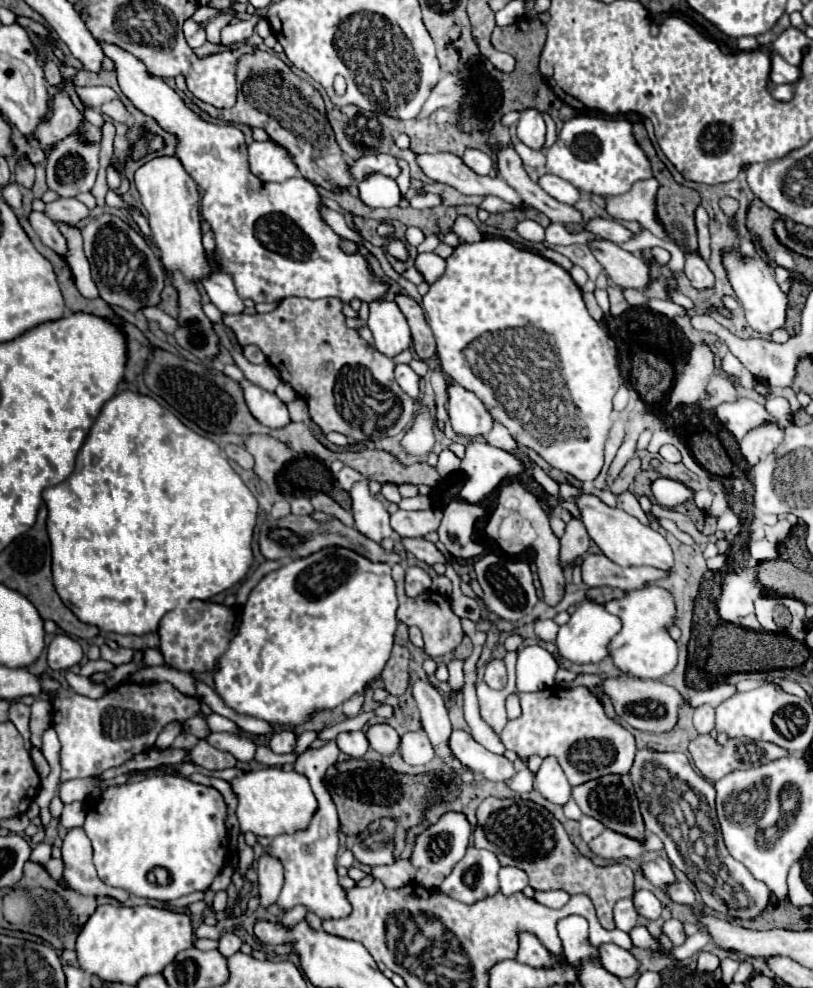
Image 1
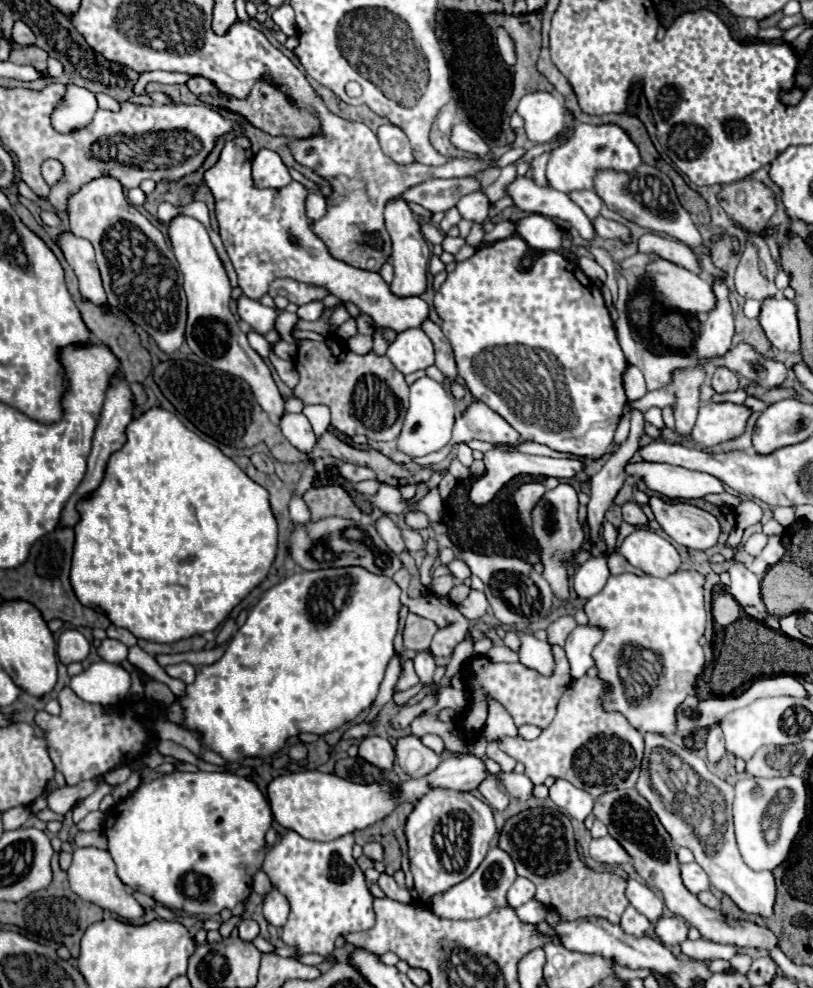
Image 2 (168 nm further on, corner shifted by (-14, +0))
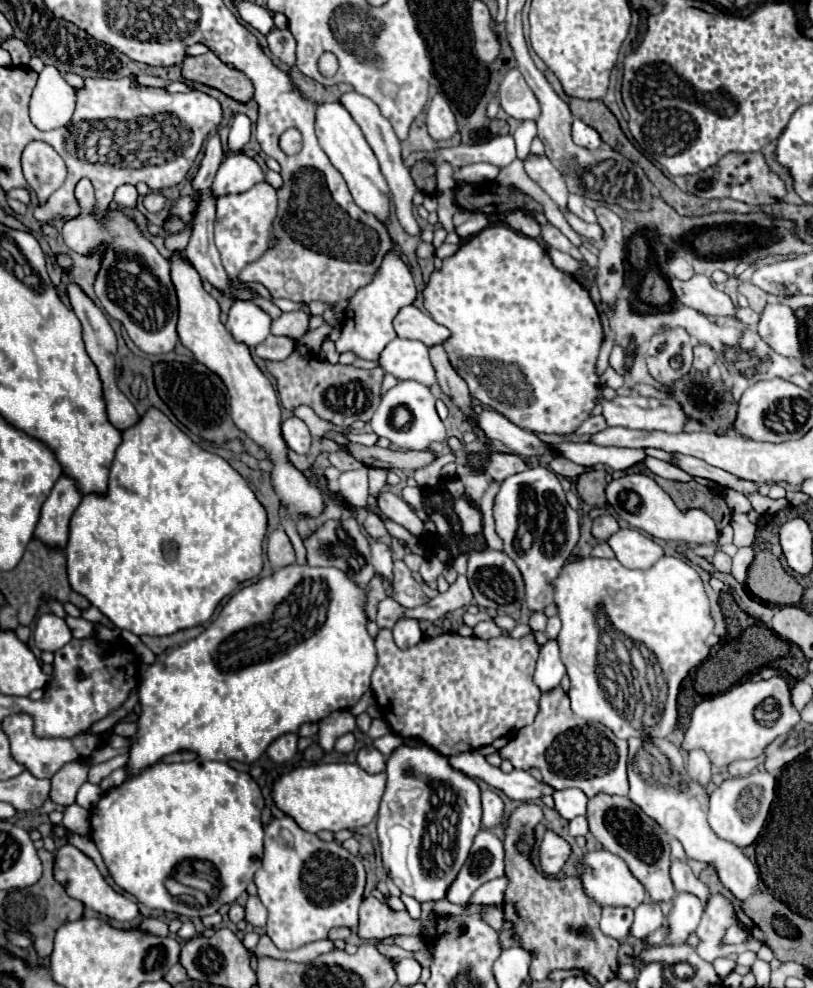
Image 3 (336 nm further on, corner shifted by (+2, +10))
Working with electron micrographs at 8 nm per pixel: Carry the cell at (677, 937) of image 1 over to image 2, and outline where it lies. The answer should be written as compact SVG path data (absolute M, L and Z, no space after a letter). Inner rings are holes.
M660 917L654 933L664 945L680 945L688 935L688 925L680 917Z

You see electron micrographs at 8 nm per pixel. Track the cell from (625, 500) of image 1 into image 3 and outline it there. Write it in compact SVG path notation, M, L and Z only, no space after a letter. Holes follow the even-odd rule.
M604 513L604 515L596 517L594 523L592 523L592 535L596 539L608 539L618 529L620 529L620 525L618 525L618 521L610 513Z

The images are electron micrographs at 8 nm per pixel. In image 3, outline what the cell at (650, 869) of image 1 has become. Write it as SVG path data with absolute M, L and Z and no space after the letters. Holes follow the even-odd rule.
M686 859L672 861L672 865L670 865L670 877L674 881L676 891L694 893L696 897L700 897L702 903L708 901L708 887L698 881L698 877L692 873L692 869L690 869L690 865L688 865Z

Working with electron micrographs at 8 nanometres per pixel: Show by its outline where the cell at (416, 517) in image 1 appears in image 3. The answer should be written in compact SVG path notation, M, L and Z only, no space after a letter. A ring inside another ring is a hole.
M380 493L378 495L378 507L388 519L404 525L414 535L422 533L422 521L418 519L418 515L410 509L410 505L402 497L398 497L394 493Z

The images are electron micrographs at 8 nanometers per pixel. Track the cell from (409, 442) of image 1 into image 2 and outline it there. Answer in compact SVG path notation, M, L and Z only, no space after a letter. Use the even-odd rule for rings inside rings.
M430 377L418 379L410 387L410 405L404 417L404 427L396 439L398 449L410 457L420 457L440 451L450 443L452 427L454 427L454 401L450 393Z

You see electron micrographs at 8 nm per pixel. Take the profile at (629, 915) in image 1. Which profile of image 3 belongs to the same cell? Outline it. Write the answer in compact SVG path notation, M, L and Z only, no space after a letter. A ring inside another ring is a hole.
M604 907L600 929L602 933L618 941L626 941L632 927L632 919L634 919L634 911L630 907Z

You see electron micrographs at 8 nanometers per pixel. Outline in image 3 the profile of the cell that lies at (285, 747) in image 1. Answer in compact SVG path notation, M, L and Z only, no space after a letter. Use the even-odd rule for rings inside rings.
M286 733L286 735L278 737L276 741L272 741L266 753L268 753L268 757L272 761L284 763L284 761L288 761L288 759L294 757L294 753L296 753L296 741L298 741L298 735Z

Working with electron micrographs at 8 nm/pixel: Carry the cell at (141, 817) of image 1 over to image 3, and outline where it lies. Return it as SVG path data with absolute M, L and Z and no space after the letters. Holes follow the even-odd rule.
M186 761L186 763L154 763L126 779L120 787L110 789L102 795L90 815L90 839L96 843L112 879L124 891L132 893L142 905L150 909L164 909L170 913L186 915L186 917L202 917L202 911L190 907L182 901L176 901L164 881L172 873L174 865L184 859L206 859L218 871L220 893L216 897L216 905L234 903L236 897L246 889L252 881L256 869L260 867L262 857L262 823L260 813L264 807L264 797L260 787L248 773L240 773L222 761Z

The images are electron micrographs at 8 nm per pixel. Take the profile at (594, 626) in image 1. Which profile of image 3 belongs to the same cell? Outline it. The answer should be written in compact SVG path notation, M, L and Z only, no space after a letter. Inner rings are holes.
M548 639L540 649L534 681L540 687L540 691L548 691L548 689L554 689L556 685L560 685L564 675L566 675L566 667L560 657L558 639Z

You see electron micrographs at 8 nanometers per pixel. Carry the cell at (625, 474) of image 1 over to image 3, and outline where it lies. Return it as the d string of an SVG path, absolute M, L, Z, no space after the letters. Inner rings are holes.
M590 471L578 477L576 487L578 487L578 495L584 499L584 503L588 503L590 507L604 507L606 505L606 471Z

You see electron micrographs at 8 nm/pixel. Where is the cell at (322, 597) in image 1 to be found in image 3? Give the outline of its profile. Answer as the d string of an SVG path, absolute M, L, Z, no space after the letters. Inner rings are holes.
M288 565L282 569L276 569L270 577L264 577L252 585L242 587L238 593L230 597L230 601L222 607L220 615L212 625L200 633L196 639L172 649L164 659L160 657L156 663L152 663L138 687L140 703L142 703L142 715L138 719L138 733L134 737L134 745L130 749L130 761L128 769L132 773L138 773L154 763L158 763L164 755L176 753L180 749L190 749L196 751L202 759L216 759L216 761L242 761L242 763L254 763L266 747L280 735L284 733L298 733L302 723L318 723L324 717L328 717L332 711L338 709L352 709L358 699L370 691L370 675L376 667L376 649L374 641L368 635L368 615L366 615L366 593L368 587L352 581L344 571L336 567L310 567L310 565Z

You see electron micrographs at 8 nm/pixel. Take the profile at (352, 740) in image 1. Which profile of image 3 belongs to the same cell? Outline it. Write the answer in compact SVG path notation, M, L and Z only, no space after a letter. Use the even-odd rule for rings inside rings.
M366 745L366 747L362 747L358 751L358 765L364 771L368 771L368 773L380 773L380 771L384 771L386 759L384 759L384 755L376 747Z

